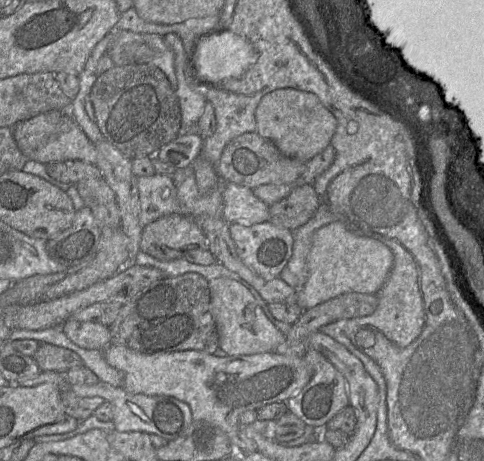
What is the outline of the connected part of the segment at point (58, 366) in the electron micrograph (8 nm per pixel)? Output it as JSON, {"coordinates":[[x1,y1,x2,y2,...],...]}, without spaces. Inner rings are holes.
{"coordinates":[[40,343,33,358,41,371,54,371,62,374,73,367,84,365,75,352,48,343]]}

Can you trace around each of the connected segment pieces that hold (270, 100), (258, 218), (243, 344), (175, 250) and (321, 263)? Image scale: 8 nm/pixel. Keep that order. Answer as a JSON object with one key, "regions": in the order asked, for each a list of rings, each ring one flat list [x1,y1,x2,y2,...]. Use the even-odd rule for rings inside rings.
{"regions":[[[294,88,276,89,263,96,256,108,255,119,256,132,260,136,272,141,284,155,304,162,330,144,337,128,336,118,315,94]],[[221,179,223,184,222,218,228,223,252,225,269,220,269,205,259,199,252,189]],[[226,277,208,282,211,313,216,325,219,348,228,356,274,352,286,336,267,318,251,292,241,283]],[[169,214,142,228,140,251,160,261,186,257,189,251,207,249,205,235,195,221]],[[344,220,334,221,332,223,324,225,321,228,319,228,313,235,307,262,308,276,305,284,299,290,297,290,297,304,304,311,345,293,376,294,385,283,392,268,393,260,394,258,392,251,385,244,374,238,351,231]]]}

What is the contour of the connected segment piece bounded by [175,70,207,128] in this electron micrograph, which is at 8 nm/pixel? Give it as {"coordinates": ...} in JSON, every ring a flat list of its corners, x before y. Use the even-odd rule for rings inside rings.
{"coordinates":[[178,70,175,73,177,78,176,94,181,111,180,128,192,128,196,126,201,117,207,100,202,94,191,89,186,80,185,70]]}

